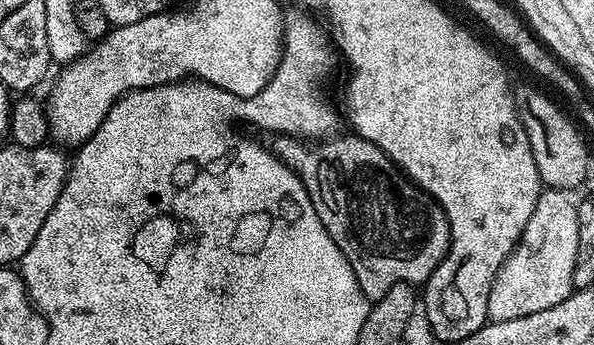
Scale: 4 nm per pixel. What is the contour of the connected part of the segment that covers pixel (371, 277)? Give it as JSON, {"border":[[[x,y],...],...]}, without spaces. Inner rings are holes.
{"border":[[[282,132],[275,137],[278,139],[272,143],[272,149],[304,184],[312,200],[312,208],[316,208],[316,216],[320,216],[320,224],[324,224],[328,236],[336,240],[340,252],[344,252],[352,264],[352,272],[356,272],[356,280],[366,298],[383,298],[388,288],[398,282],[421,287],[450,251],[450,225],[446,213],[436,199],[414,185],[384,151],[376,148],[376,144],[353,132],[345,133],[327,137],[310,147],[309,141],[301,142],[298,139],[301,137]]]}

